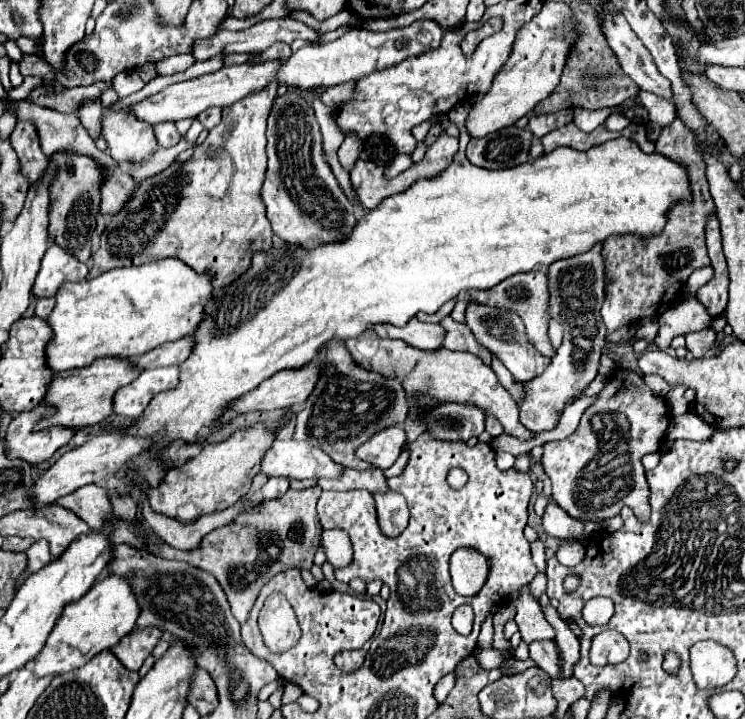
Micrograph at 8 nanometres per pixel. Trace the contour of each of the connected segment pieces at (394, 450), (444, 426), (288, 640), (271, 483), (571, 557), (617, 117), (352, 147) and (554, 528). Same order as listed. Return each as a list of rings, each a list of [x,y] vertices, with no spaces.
[[[403,426],[385,428],[357,448],[357,458],[377,466],[379,470],[387,470],[399,458],[405,444],[407,444],[407,436]]]
[[[469,402],[435,406],[425,416],[425,422],[429,422],[429,430],[441,440],[465,442],[485,430],[485,414]]]
[[[273,594],[265,600],[259,615],[259,625],[265,644],[273,652],[293,648],[301,636],[297,616],[283,594]]]
[[[270,477],[265,486],[261,488],[261,496],[263,498],[277,498],[287,492],[290,481],[282,477]]]
[[[565,542],[559,546],[557,552],[557,560],[563,566],[577,566],[585,556],[585,548],[581,546],[581,542]]]
[[[613,114],[613,116],[609,116],[609,118],[605,120],[607,130],[615,130],[615,132],[623,130],[627,124],[629,124],[629,120],[627,120],[625,116],[621,116],[621,114]]]
[[[353,136],[353,138],[345,138],[345,142],[341,144],[337,156],[339,156],[339,164],[351,172],[351,168],[355,166],[357,158],[359,158],[359,150],[361,150],[361,142]]]
[[[553,500],[549,502],[543,514],[543,528],[547,534],[557,538],[567,538],[567,536],[575,536],[577,540],[583,538],[583,524],[567,516],[565,510],[561,510]]]

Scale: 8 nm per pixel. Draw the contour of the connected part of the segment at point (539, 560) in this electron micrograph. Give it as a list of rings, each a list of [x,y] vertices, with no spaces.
[[[537,538],[535,542],[531,542],[531,554],[533,554],[533,562],[535,562],[535,566],[537,566],[537,570],[539,572],[545,572],[545,546],[543,546],[543,542]]]

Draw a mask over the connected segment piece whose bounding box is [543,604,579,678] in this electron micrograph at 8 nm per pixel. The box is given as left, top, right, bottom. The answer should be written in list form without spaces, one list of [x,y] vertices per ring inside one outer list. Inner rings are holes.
[[[551,604],[543,608],[543,614],[545,614],[545,618],[549,618],[549,622],[555,626],[555,632],[557,632],[555,644],[557,644],[557,648],[561,652],[561,660],[563,660],[563,678],[571,678],[573,666],[579,658],[579,640],[569,630],[569,626],[559,618],[557,610]]]

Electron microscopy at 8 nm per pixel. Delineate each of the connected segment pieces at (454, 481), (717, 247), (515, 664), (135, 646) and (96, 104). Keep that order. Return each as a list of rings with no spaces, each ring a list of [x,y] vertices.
[[[453,468],[450,470],[447,481],[449,485],[455,489],[461,489],[467,483],[468,476],[466,472],[460,468]]]
[[[709,214],[705,232],[707,232],[707,248],[709,248],[711,268],[715,270],[715,274],[705,286],[701,286],[695,292],[695,298],[707,308],[707,312],[711,316],[719,316],[719,314],[723,314],[723,310],[727,306],[729,276],[727,276],[727,264],[725,264],[725,256],[723,256],[723,248],[721,248],[719,222],[717,222],[715,214]]]
[[[510,653],[510,656],[504,660],[500,668],[507,672],[508,674],[516,674],[523,672],[526,669],[536,666],[535,662],[532,659],[528,659],[525,662],[517,660],[513,653]]]
[[[135,628],[125,638],[121,638],[121,642],[111,648],[111,652],[119,658],[119,662],[127,670],[139,670],[141,664],[145,662],[145,658],[157,646],[159,638],[161,638],[159,628],[143,628],[143,630]]]
[[[93,100],[93,102],[85,102],[77,116],[81,118],[81,124],[85,126],[85,130],[97,138],[101,136],[101,118],[103,118],[103,106],[101,106],[101,100]]]

